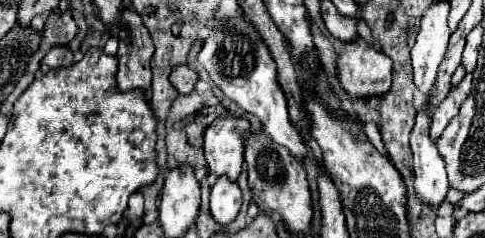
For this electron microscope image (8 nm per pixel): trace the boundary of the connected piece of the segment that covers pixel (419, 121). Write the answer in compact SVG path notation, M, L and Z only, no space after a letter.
M427 104L421 106L421 110L417 112L415 118L415 126L411 132L411 150L413 150L413 174L415 174L415 194L421 202L439 208L439 204L445 200L449 184L447 184L447 172L445 172L445 162L441 160L439 152L437 152L437 144L435 140L429 138L429 126L431 126L431 116L425 108Z

